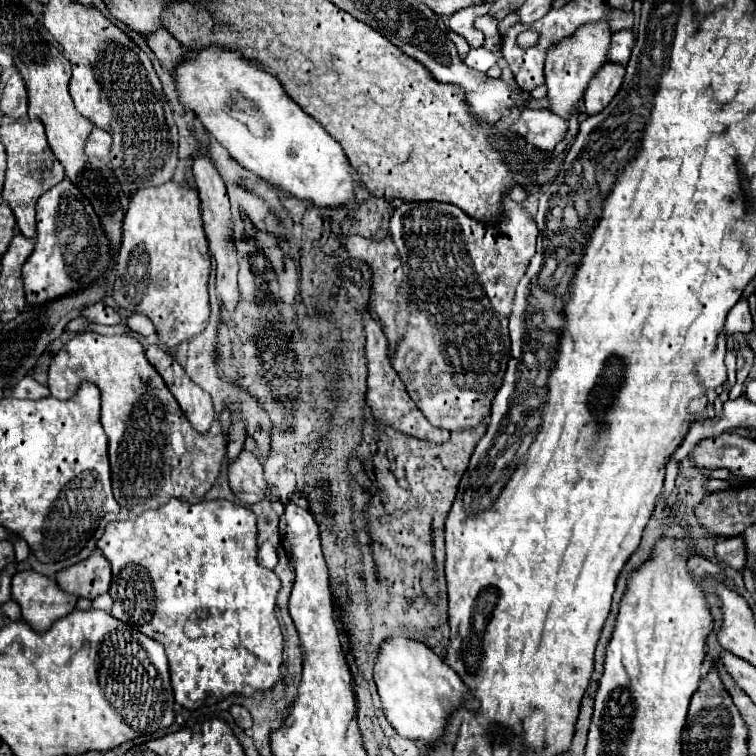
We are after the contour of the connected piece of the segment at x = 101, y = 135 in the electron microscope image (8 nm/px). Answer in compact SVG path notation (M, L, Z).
M94 127L92 133L90 133L88 139L86 139L84 153L86 153L88 157L96 157L96 159L106 161L106 159L108 159L108 153L110 153L110 145L112 145L110 133L104 131L104 129Z

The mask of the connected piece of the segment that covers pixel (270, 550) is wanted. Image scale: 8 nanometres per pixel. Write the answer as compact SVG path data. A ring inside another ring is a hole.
M266 541L260 549L258 549L258 563L266 569L274 569L276 563L278 563L278 555L276 555L276 549L270 541Z

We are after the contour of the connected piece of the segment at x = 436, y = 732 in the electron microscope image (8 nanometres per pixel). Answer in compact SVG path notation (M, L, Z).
M388 637L380 645L374 663L374 683L378 687L384 715L390 725L402 737L414 741L422 739L428 745L442 737L448 713L458 709L464 703L464 697L466 707L478 707L478 701L470 695L468 687L454 669L450 669L430 647L406 637Z

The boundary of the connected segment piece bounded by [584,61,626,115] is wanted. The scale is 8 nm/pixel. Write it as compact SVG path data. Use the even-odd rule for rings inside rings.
M610 61L602 65L602 69L598 69L594 81L590 81L584 93L584 109L588 115L600 113L614 99L614 95L618 93L624 81L624 75L626 75L626 67L612 65Z

